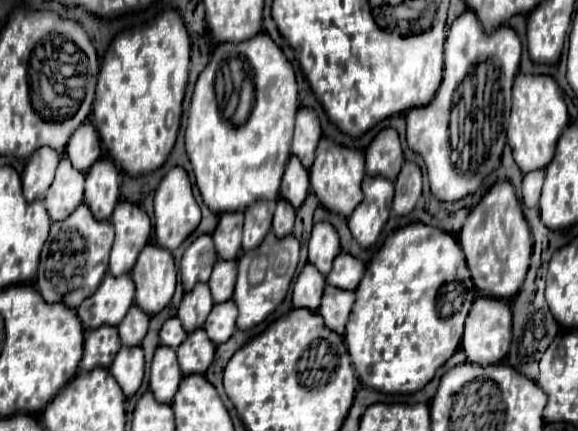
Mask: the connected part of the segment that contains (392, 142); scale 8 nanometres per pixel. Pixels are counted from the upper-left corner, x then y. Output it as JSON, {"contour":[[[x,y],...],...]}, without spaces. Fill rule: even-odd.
{"contour":[[[393,127],[381,129],[371,141],[371,145],[365,149],[365,171],[369,175],[381,175],[395,181],[401,165],[403,149],[399,133]]]}

